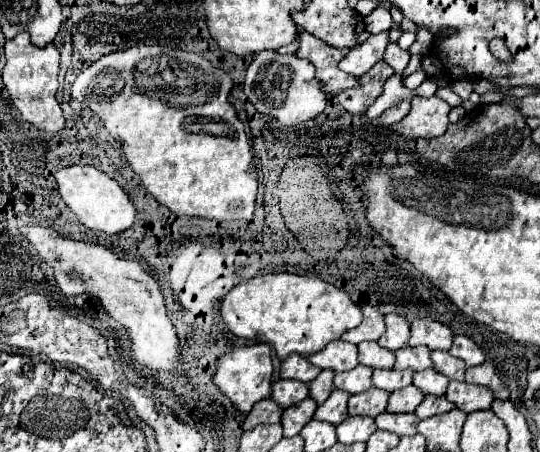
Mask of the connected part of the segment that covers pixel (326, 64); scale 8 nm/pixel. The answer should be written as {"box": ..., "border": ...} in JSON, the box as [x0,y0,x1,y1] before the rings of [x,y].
{"box":[297,31,359,97],"border":[[[299,31],[299,51],[297,57],[305,57],[309,63],[317,67],[317,79],[325,85],[325,93],[329,97],[359,85],[359,79],[353,75],[347,75],[339,71],[339,61],[349,53],[351,49],[337,49],[333,45],[325,45],[325,41],[319,41],[311,33]]]}

